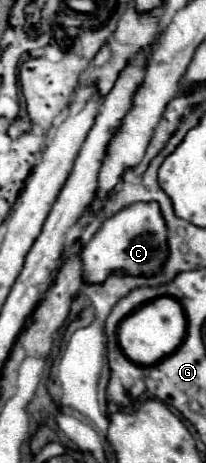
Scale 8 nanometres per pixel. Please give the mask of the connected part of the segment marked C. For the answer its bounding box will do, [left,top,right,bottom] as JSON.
[80,201,170,285]

